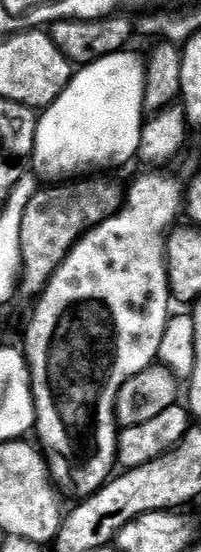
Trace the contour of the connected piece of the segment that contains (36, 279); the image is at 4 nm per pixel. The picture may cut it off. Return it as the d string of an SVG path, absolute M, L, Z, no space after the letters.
M99 178L96 184L83 182L72 192L63 192L43 205L32 207L23 224L23 267L18 291L32 298L42 296L48 282L75 248L75 243L91 229L114 216L123 207L125 192L122 187Z

